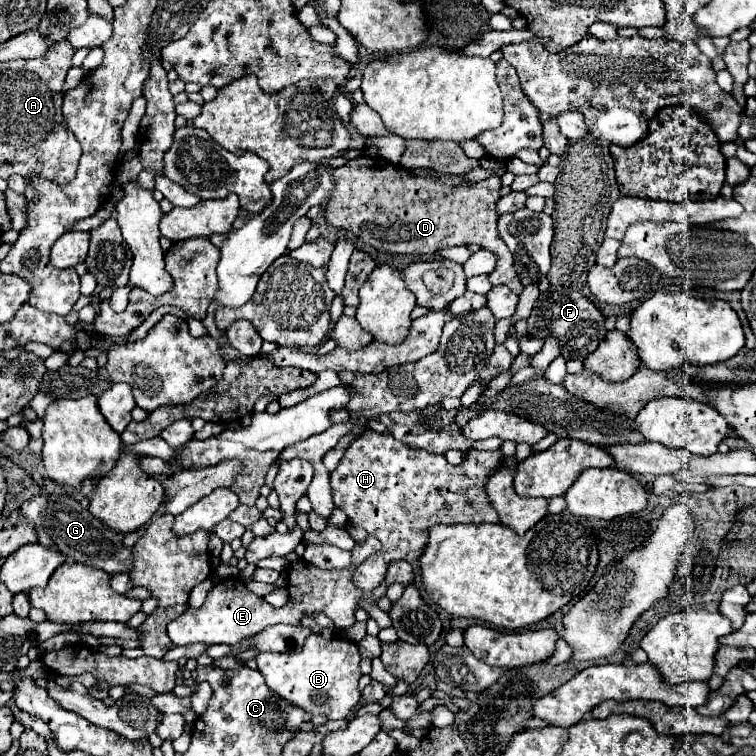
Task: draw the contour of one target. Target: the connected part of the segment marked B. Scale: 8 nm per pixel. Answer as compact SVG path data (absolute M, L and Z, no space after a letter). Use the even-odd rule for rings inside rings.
M311 634L301 652L295 654L279 654L279 652L261 652L257 656L259 672L265 676L267 686L289 700L295 706L305 708L313 716L325 714L329 718L343 720L349 710L359 702L361 692L357 682L361 678L359 670L359 648L355 642L347 638L321 638Z

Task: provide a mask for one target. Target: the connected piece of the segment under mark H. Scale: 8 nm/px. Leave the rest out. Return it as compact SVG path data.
M365 430L345 450L339 466L331 472L333 502L351 520L381 542L379 556L363 562L354 571L353 581L363 590L376 588L383 580L387 564L403 560L409 552L425 546L425 532L435 524L483 524L499 522L485 484L503 462L503 452L469 450L459 466L453 466L441 454L411 448L391 434Z

